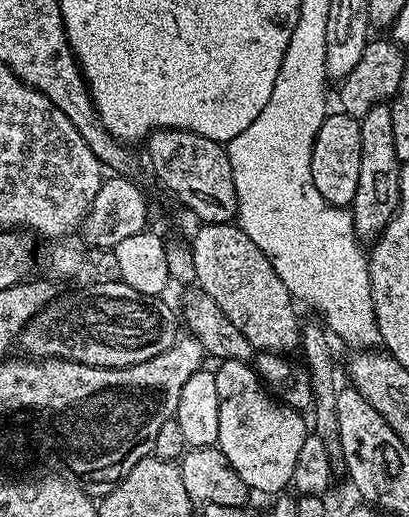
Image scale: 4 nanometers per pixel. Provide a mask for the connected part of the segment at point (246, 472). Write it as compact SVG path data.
M219 361L214 370L216 396L220 399L220 436L218 449L228 456L228 464L236 468L240 480L251 491L277 495L292 483L296 456L308 433L306 422L299 411L285 406L266 389L257 370L250 362Z

